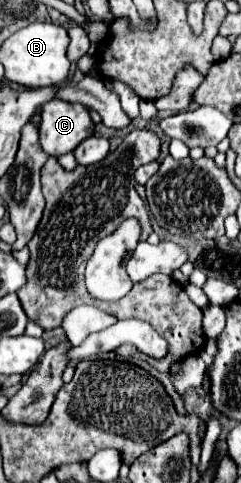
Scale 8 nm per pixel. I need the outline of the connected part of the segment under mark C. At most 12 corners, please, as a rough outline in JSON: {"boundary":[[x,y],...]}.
{"boundary":[[81,103],[41,107],[39,143],[47,155],[71,153],[93,135]]}

